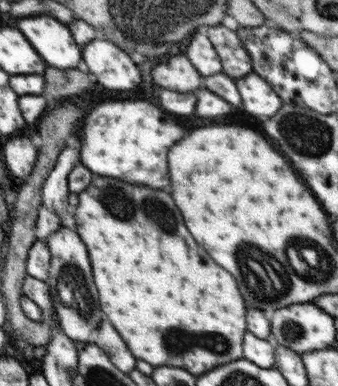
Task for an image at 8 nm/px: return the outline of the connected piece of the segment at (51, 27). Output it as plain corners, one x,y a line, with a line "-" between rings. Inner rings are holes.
26,17
18,21
18,29
32,39
35,50
42,56
50,67
56,69
74,69
82,61
82,51
74,43
66,25
56,19
42,17

